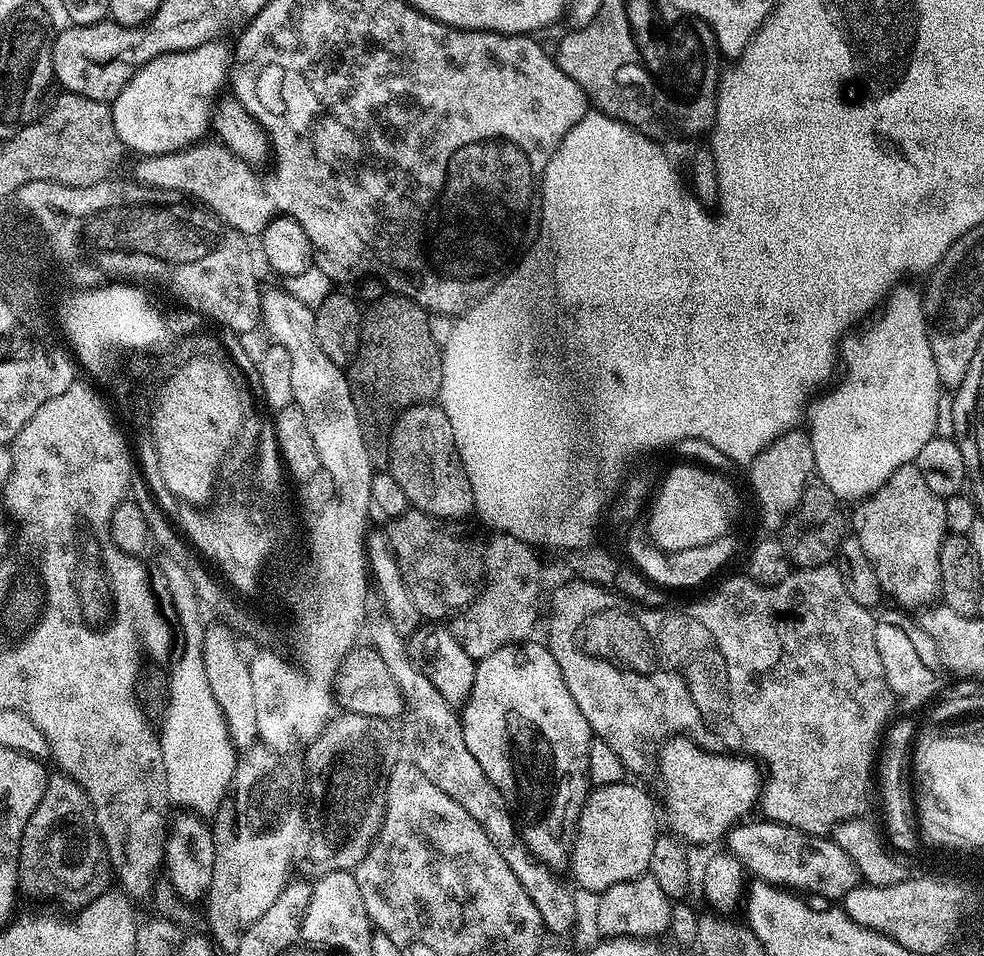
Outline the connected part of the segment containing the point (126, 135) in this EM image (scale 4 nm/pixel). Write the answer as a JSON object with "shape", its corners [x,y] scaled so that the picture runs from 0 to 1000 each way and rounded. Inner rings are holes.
{"shape":[[[212,44],[201,48],[200,50],[194,50],[188,54],[170,54],[165,56],[161,61],[157,61],[152,65],[148,65],[141,71],[136,77],[136,82],[132,82],[132,86],[122,95],[118,104],[113,106],[112,112],[114,115],[114,122],[116,123],[116,136],[120,136],[120,144],[127,153],[127,156],[133,157],[134,155],[138,159],[142,159],[143,164],[148,163],[167,163],[170,159],[185,159],[189,155],[196,154],[200,149],[206,147],[209,140],[212,141],[213,131],[215,129],[216,112],[221,107],[222,101],[225,99],[226,93],[229,91],[230,85],[234,79],[234,50],[228,46],[222,46],[226,44]]]}

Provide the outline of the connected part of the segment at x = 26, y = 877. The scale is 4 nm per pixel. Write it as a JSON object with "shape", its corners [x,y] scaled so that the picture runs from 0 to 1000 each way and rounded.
{"shape":[[[50,811],[43,839],[39,839],[39,847],[30,851],[30,860],[26,860],[26,868],[22,868],[18,893],[19,932],[33,941],[46,941],[66,950],[69,953],[66,955],[76,956],[111,932],[115,921],[110,891],[98,866],[98,851],[89,833],[71,812]]]}

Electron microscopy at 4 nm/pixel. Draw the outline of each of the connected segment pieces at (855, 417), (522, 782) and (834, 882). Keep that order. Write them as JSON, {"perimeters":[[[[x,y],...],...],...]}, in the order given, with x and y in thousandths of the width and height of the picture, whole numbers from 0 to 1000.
{"perimeters":[[[[908,304],[901,311],[893,327],[894,336],[879,351],[861,357],[858,376],[863,385],[858,399],[823,429],[828,497],[855,525],[873,525],[891,515],[902,503],[904,496],[909,496],[909,492],[918,485],[928,484],[933,471],[937,471],[937,467],[941,467],[941,462],[945,462],[953,452],[951,442],[955,439],[957,407],[953,383],[949,383],[949,370],[945,370],[939,319],[932,306],[930,310],[927,305],[915,304]]],[[[534,672],[532,674],[510,676],[510,680],[502,680],[502,684],[486,691],[484,704],[482,705],[482,718],[478,722],[476,733],[470,738],[470,756],[474,781],[478,783],[478,789],[482,789],[482,793],[486,793],[486,801],[490,801],[490,805],[494,805],[494,814],[498,814],[498,818],[502,818],[502,822],[506,822],[510,835],[514,835],[516,846],[520,849],[524,865],[528,867],[528,876],[532,877],[534,885],[541,890],[542,895],[554,907],[560,910],[568,910],[567,908],[571,907],[572,904],[574,907],[578,903],[581,893],[581,882],[585,879],[589,844],[598,837],[600,827],[598,786],[604,771],[602,760],[598,758],[596,751],[591,751],[591,743],[587,743],[587,734],[583,734],[579,722],[575,722],[575,713],[571,709],[571,701],[567,697],[563,684],[559,684],[559,680],[552,673],[541,673]]],[[[771,857],[765,862],[753,861],[738,876],[739,890],[750,897],[757,913],[764,915],[765,912],[769,922],[788,925],[791,929],[804,931],[810,935],[820,935],[822,938],[834,937],[837,940],[834,942],[837,944],[857,942],[858,937],[864,935],[864,931],[868,931],[875,924],[874,911],[868,906],[864,893],[860,893],[860,889],[856,889],[856,885],[852,885],[841,874],[824,874],[810,866],[791,862],[787,858]]]]}

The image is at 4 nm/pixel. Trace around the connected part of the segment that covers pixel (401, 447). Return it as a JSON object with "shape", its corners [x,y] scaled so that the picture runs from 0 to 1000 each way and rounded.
{"shape":[[[443,421],[422,423],[408,431],[397,445],[398,469],[396,468],[396,493],[400,500],[404,500],[404,508],[413,513],[413,521],[420,532],[444,540],[447,544],[471,545],[472,540],[480,540],[482,528],[478,500],[474,500],[474,492],[467,482],[465,471],[461,467],[461,450],[457,450],[457,437],[453,437],[450,427]]]}

